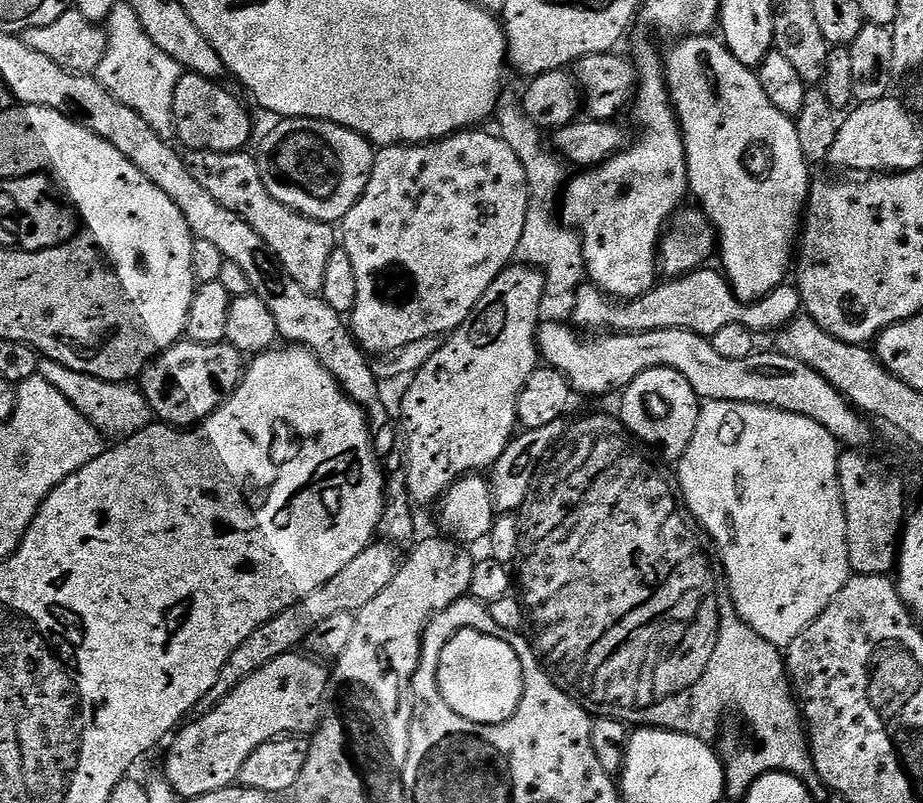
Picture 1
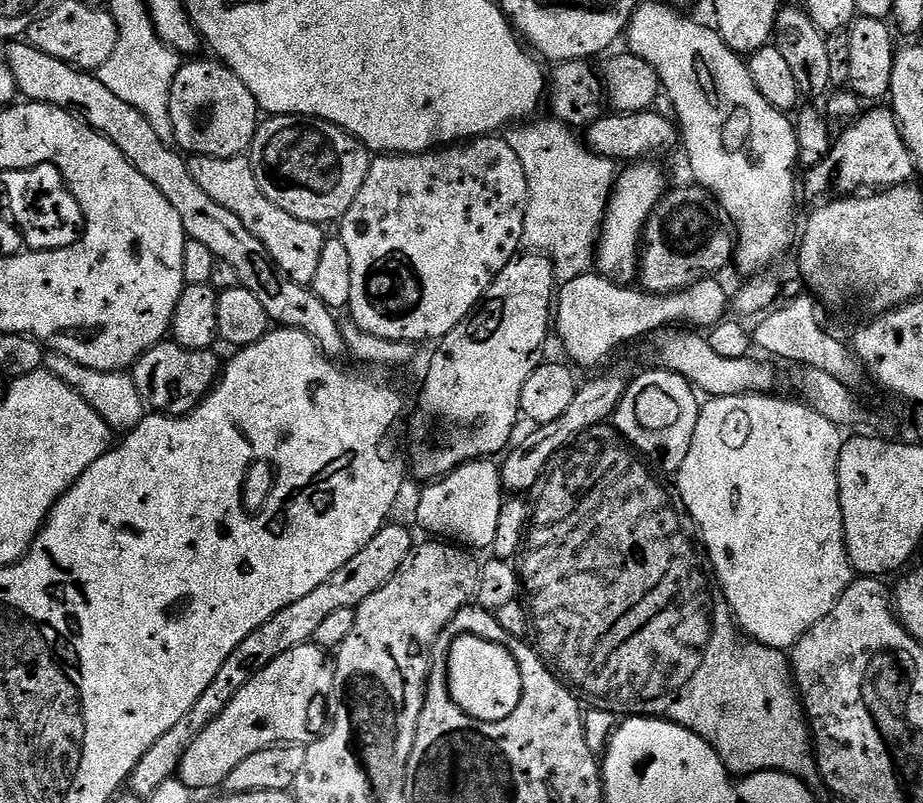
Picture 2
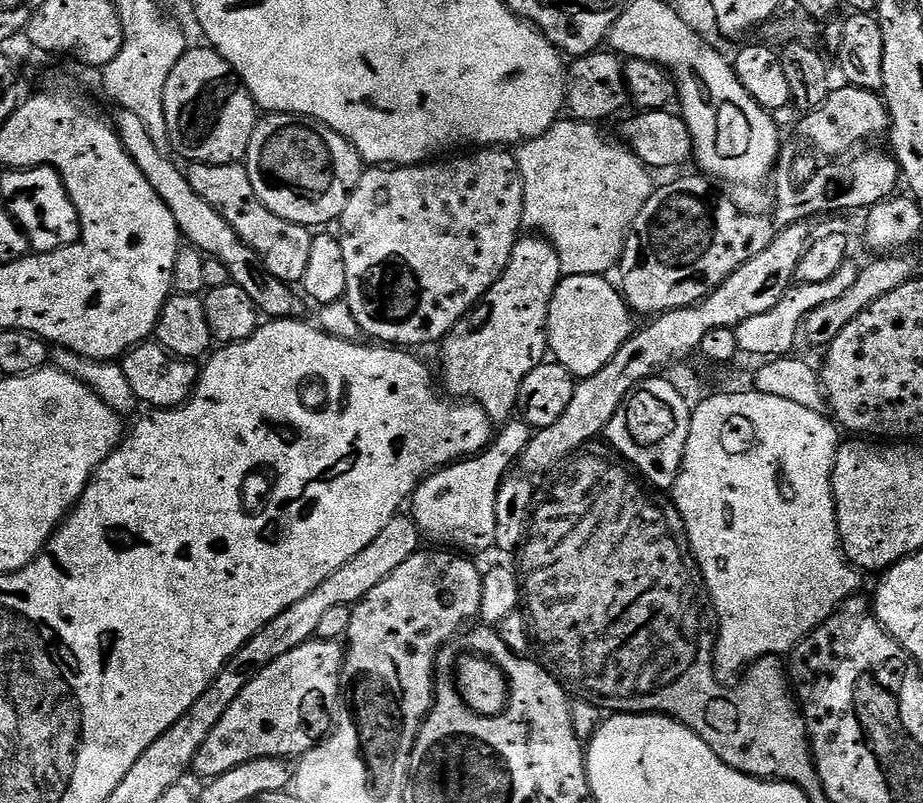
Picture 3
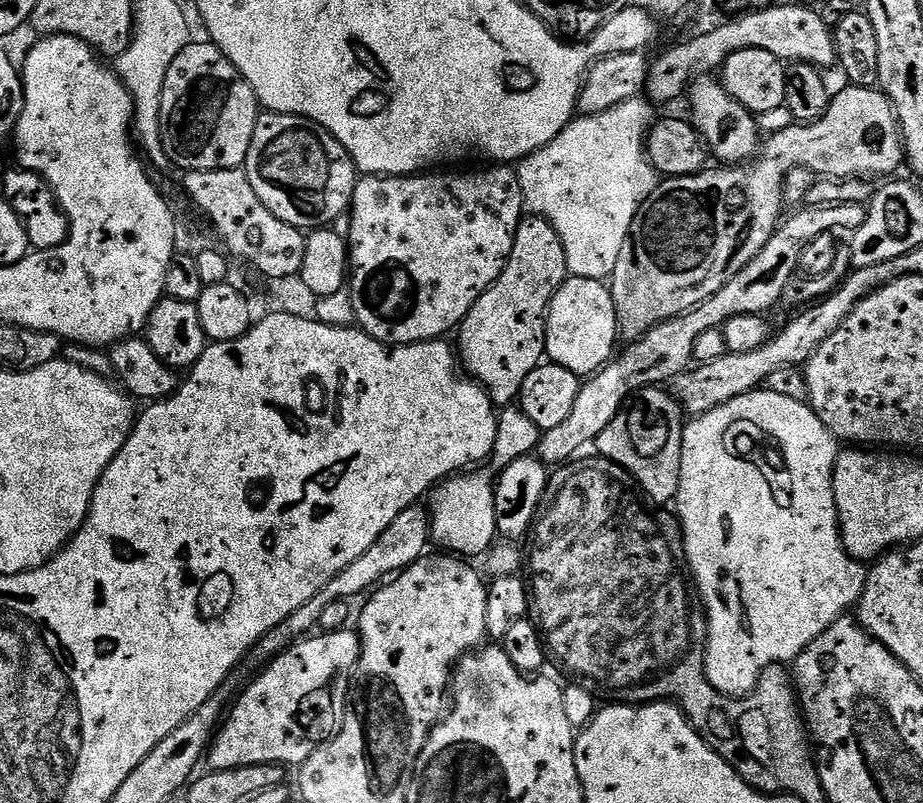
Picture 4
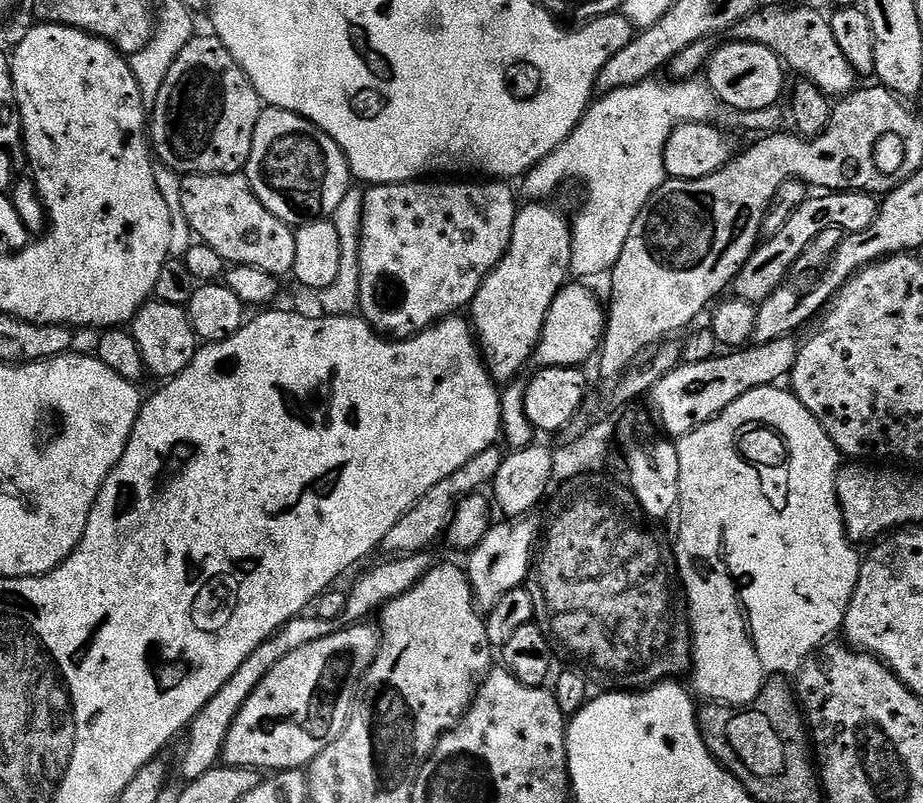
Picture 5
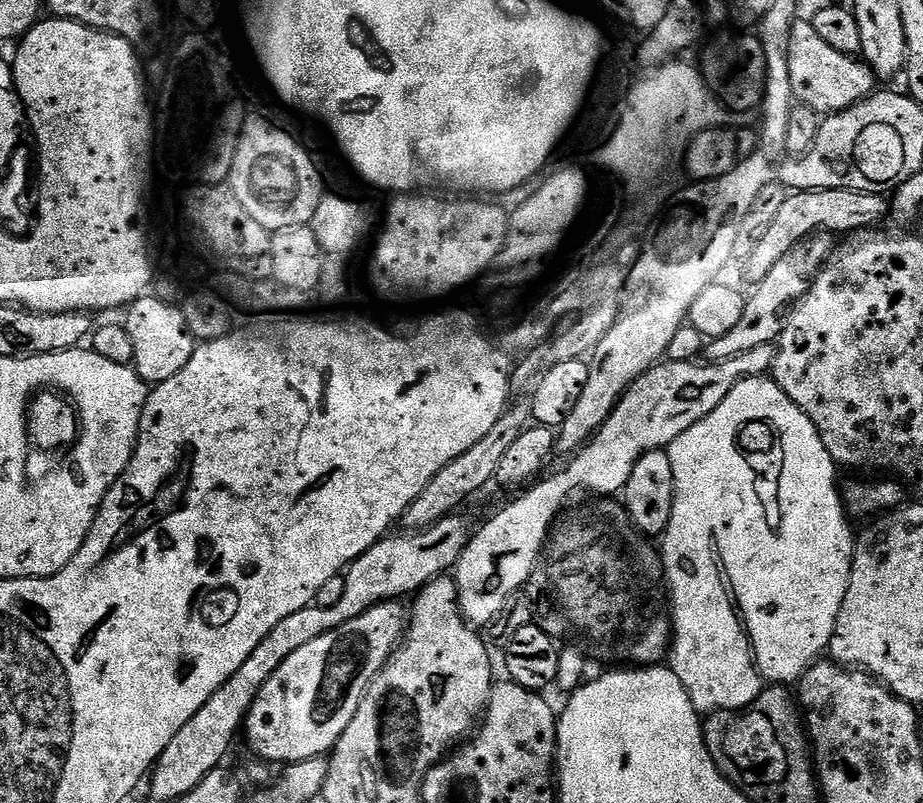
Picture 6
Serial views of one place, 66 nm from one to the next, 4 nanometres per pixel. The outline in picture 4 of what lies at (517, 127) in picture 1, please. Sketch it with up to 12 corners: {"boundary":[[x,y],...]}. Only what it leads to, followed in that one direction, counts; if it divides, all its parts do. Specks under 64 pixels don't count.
{"boundary":[[655,107],[579,115],[516,169],[569,275],[605,281],[660,181]]}

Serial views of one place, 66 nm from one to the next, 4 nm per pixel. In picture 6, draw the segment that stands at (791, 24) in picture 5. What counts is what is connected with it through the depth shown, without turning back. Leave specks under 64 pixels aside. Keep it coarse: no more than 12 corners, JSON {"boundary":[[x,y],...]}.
{"boundary":[[797,19],[789,56],[817,113],[868,99],[876,72]]}

